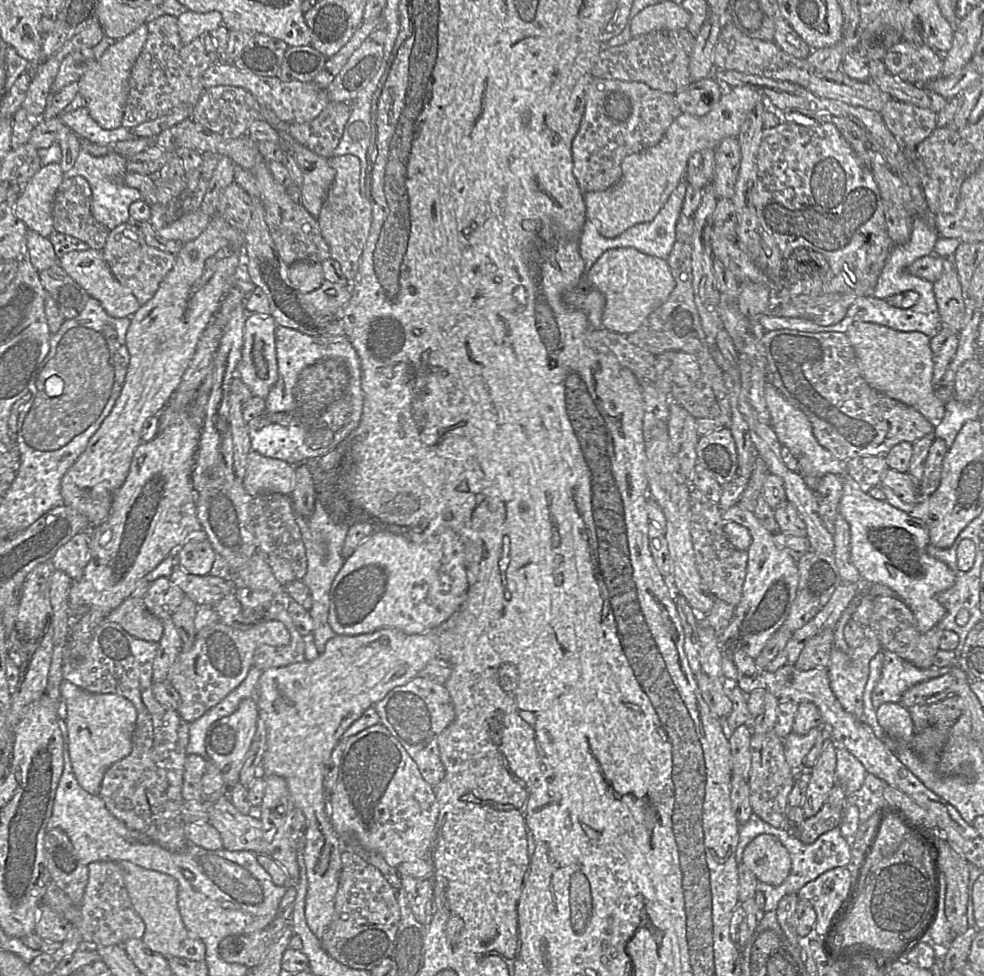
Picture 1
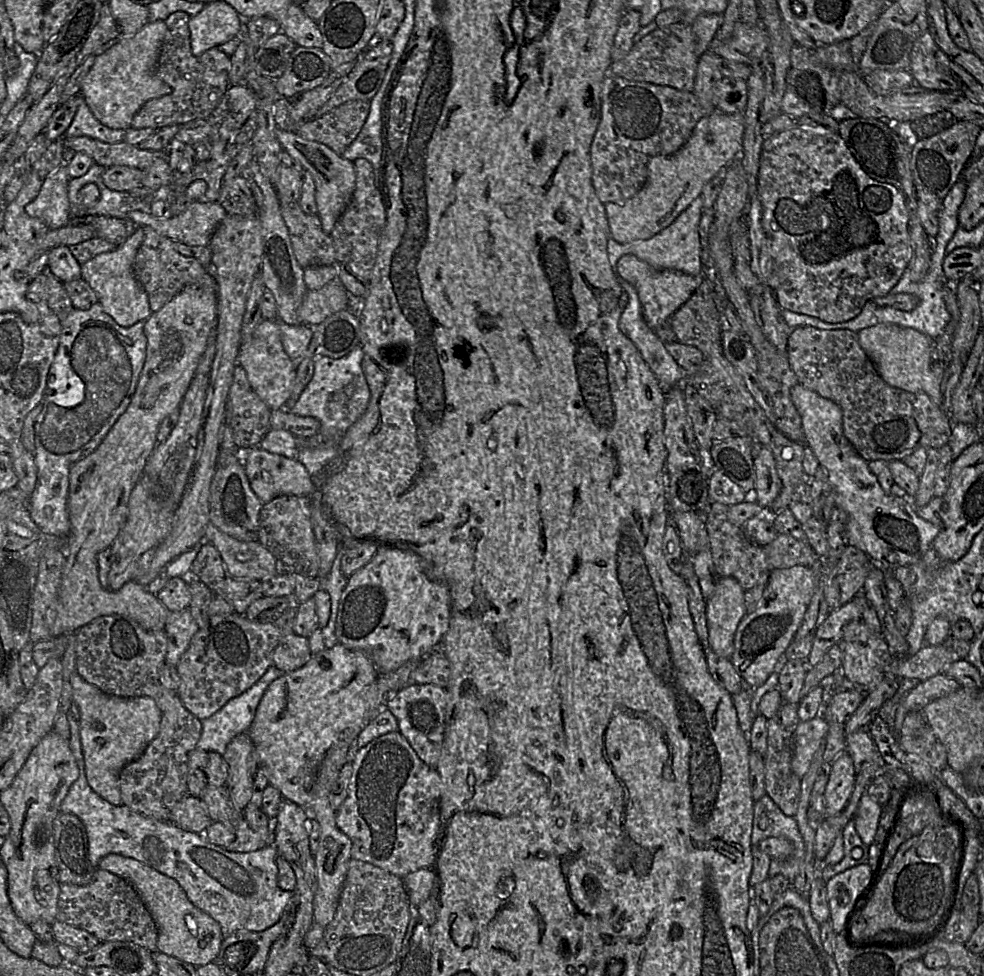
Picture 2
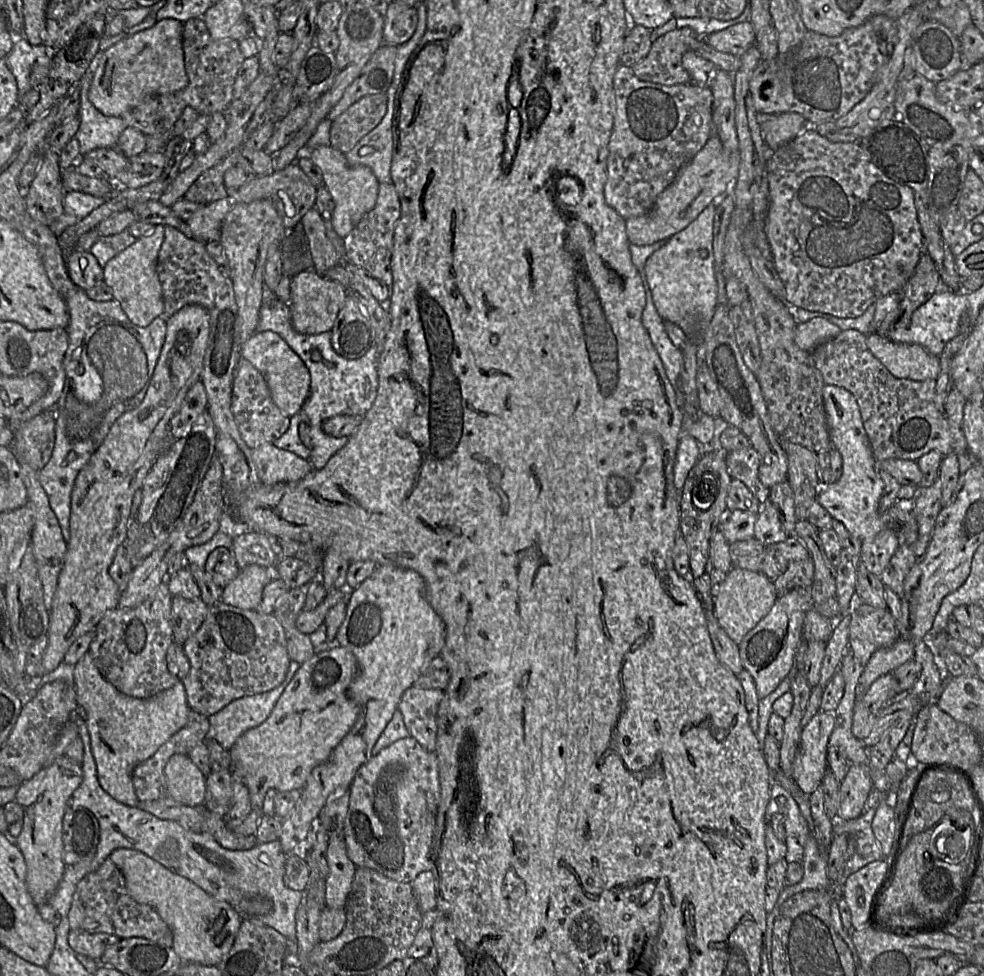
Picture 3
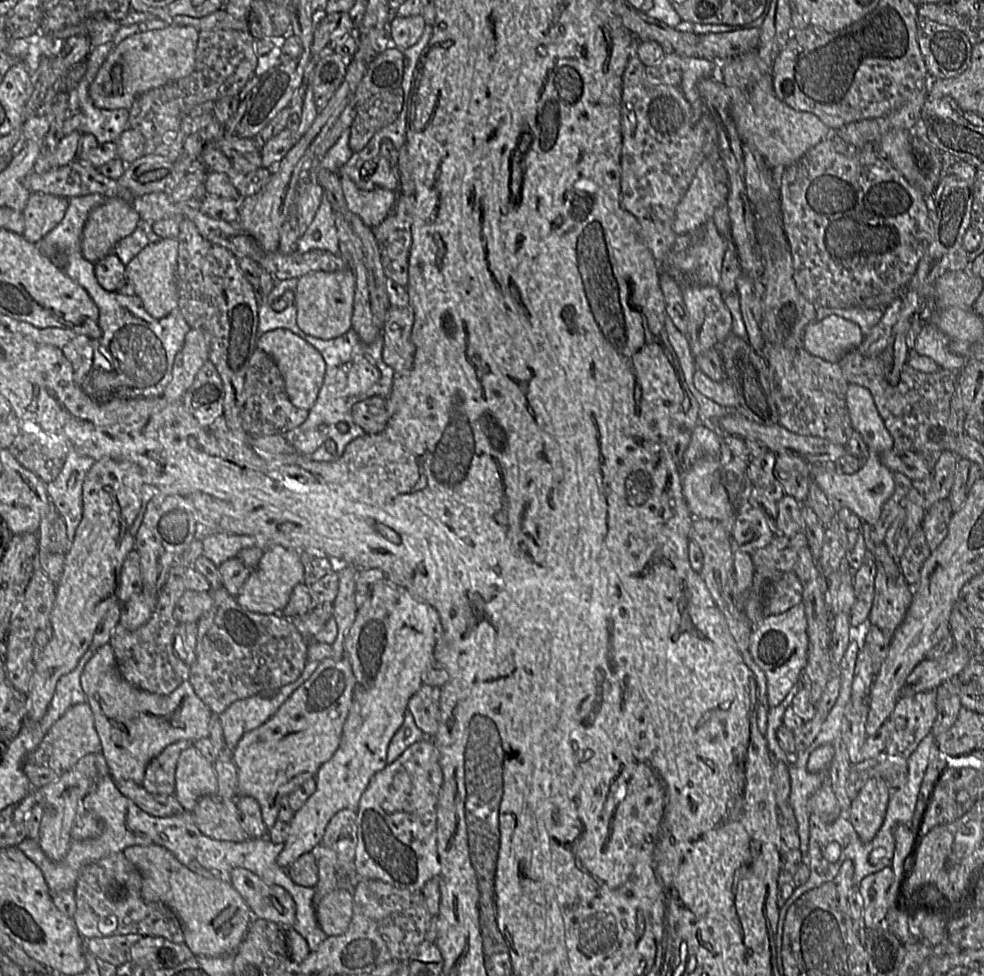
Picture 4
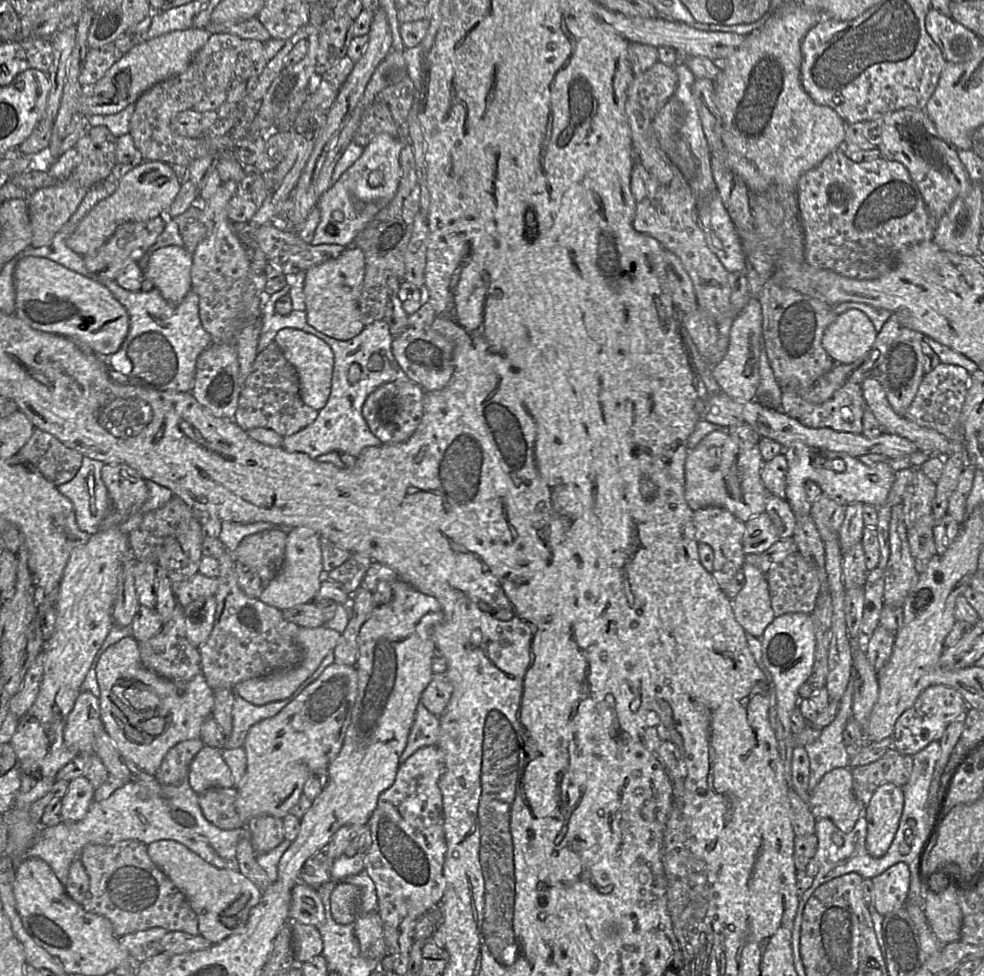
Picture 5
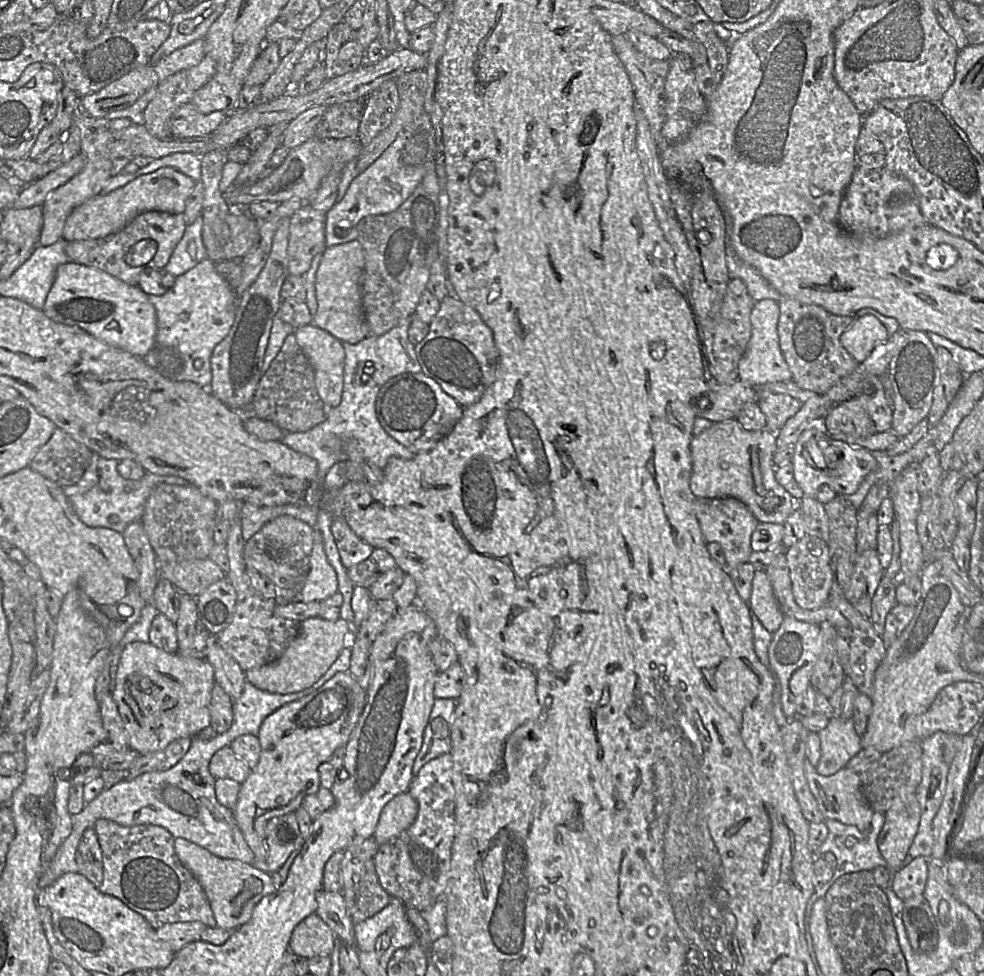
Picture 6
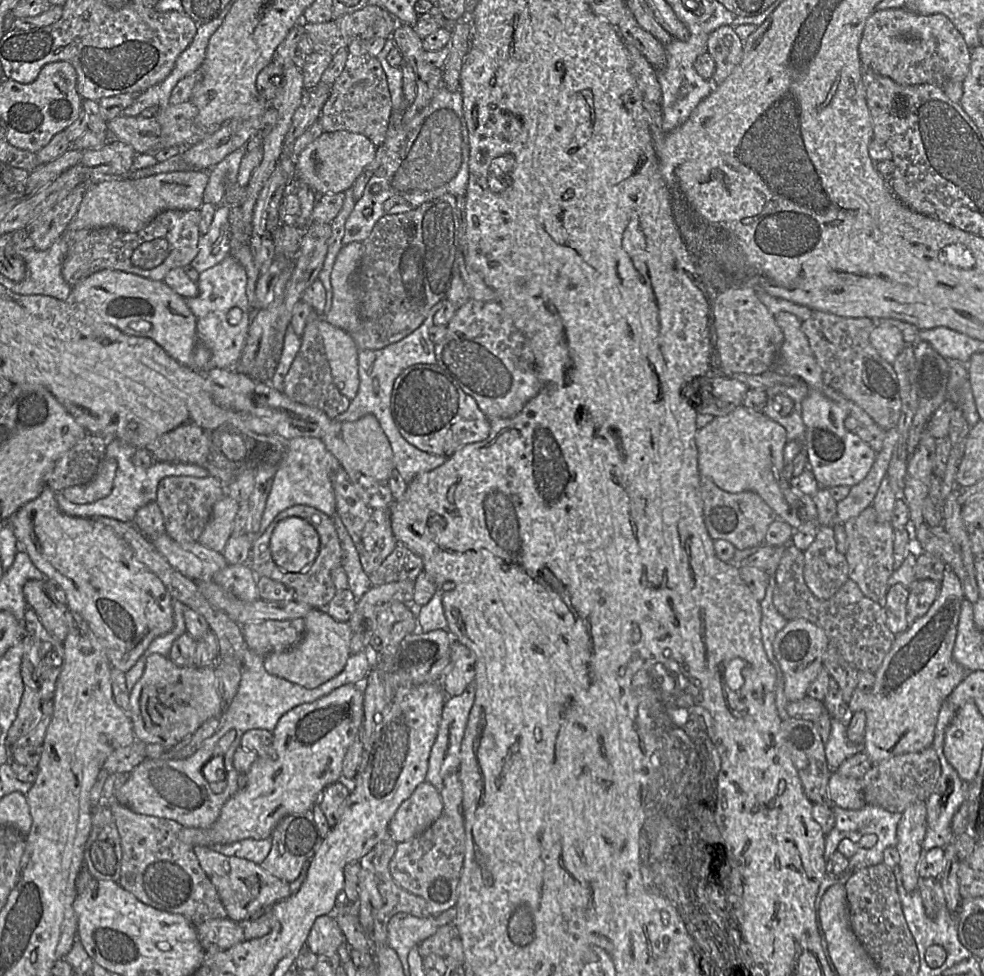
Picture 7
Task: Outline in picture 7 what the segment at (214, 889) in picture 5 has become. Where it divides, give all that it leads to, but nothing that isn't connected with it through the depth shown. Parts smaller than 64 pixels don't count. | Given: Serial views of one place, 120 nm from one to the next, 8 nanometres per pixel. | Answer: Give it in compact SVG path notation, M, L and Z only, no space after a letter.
M194 846L193 850L201 868L217 889L230 920L249 920L259 911L270 908L292 893L288 882L268 873L259 864L235 856L226 856L206 846Z

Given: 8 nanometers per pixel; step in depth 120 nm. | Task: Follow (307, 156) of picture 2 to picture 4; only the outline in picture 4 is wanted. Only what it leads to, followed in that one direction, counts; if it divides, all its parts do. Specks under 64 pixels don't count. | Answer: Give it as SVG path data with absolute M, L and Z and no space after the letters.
M339 171L336 174L341 182L348 210L357 215L365 225L372 228L378 226L391 210L396 200L395 192L380 187L370 191L361 190L349 176L341 174Z

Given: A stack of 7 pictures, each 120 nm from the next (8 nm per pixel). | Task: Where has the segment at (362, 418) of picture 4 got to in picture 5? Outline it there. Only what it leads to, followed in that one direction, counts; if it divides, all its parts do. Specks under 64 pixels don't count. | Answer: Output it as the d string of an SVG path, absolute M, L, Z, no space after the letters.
M397 380L385 383L371 393L363 404L362 414L371 432L383 444L408 440L421 422L426 391L413 381Z

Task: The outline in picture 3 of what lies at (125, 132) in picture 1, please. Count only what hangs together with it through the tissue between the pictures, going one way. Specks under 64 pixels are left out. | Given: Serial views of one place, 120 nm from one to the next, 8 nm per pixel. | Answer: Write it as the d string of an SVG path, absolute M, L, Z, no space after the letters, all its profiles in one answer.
M97 55L91 61L84 75L79 81L79 128L74 136L80 144L80 156L83 157L96 148L116 148L117 140L126 124L120 116L105 116L99 112L88 99L88 89L93 79L93 75L98 65Z

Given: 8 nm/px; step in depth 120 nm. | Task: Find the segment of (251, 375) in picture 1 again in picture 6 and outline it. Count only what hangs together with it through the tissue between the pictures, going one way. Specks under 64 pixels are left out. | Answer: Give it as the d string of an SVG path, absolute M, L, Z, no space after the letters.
M313 324L296 328L293 335L314 369L315 384L320 398L330 407L338 406L344 387L345 350L342 342Z

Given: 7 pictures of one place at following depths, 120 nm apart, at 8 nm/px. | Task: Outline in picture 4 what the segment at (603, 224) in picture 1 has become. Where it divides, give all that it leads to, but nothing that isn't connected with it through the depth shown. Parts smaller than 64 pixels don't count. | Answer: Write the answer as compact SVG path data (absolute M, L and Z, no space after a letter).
M704 159L676 208L674 232L679 236L697 231L727 201L728 195L728 183L718 179L712 163Z

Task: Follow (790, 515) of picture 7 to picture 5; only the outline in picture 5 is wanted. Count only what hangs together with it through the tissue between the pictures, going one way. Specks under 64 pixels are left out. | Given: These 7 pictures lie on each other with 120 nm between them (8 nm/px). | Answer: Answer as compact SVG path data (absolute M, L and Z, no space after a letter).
M719 428L688 450L685 461L685 500L693 511L711 505L720 506L746 522L765 512L770 495L761 480L763 462L757 444L751 448L740 447L726 429Z

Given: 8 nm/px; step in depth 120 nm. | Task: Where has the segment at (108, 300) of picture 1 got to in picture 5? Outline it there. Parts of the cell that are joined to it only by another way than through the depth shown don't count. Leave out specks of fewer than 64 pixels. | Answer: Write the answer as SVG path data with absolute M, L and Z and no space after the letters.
M185 247L158 248L137 263L144 279L150 280L170 305L180 304L191 290L192 253Z

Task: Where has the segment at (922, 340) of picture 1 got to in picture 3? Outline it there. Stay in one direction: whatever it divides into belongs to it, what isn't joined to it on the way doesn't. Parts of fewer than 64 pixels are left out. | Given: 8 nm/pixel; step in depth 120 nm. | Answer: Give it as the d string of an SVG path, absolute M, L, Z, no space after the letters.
M877 333L866 335L871 353L897 378L926 381L940 372L938 357L918 344L895 342Z

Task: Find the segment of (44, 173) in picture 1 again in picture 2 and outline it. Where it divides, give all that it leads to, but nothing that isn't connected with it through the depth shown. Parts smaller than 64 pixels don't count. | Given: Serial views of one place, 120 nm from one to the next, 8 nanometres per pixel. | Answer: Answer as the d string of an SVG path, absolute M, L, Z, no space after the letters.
M63 162L44 179L37 197L25 206L30 217L39 218L50 230L65 226L70 221L70 203L67 186L68 162Z

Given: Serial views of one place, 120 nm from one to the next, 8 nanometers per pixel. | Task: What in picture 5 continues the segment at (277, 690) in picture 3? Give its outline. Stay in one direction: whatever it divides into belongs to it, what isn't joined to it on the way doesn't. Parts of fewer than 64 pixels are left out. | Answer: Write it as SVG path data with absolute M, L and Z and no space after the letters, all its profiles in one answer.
M334 653L328 654L317 670L308 679L306 679L290 697L286 699L264 705L255 705L236 695L232 709L232 732L228 737L226 737L224 749L235 749L242 747L252 726L263 719L271 718L279 713L308 685L315 681L326 669L326 667L334 662Z

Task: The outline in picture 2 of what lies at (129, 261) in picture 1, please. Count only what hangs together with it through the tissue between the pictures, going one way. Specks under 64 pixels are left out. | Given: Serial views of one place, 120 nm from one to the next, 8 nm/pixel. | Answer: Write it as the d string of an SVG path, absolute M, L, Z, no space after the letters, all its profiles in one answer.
M144 228L144 240L139 247L133 263L135 278L148 295L150 309L155 312L161 309L173 297L189 286L208 288L217 294L217 280L211 267L203 266L197 259L186 257L177 252L174 241L159 235L151 228Z

